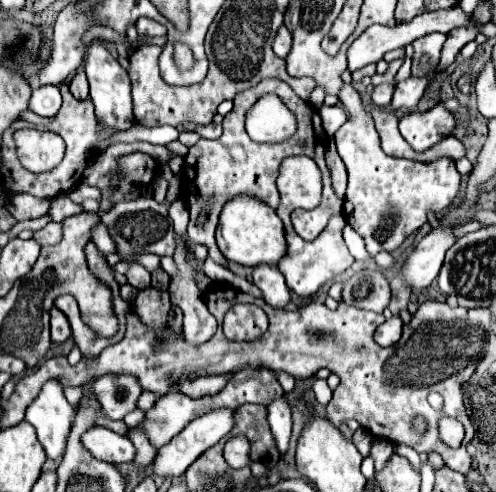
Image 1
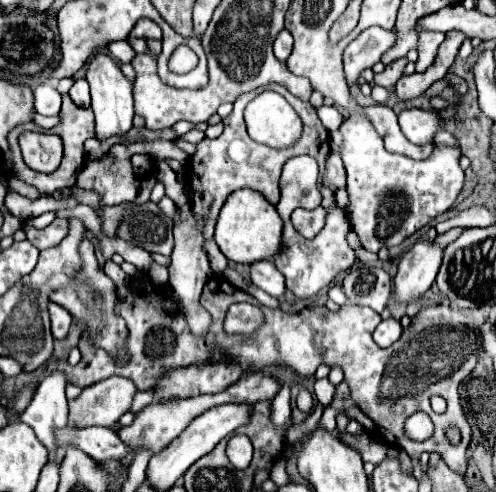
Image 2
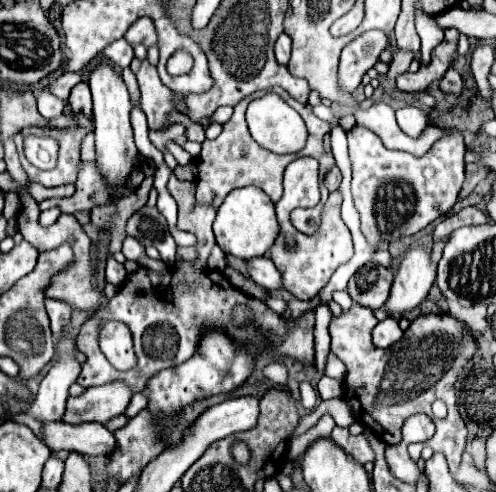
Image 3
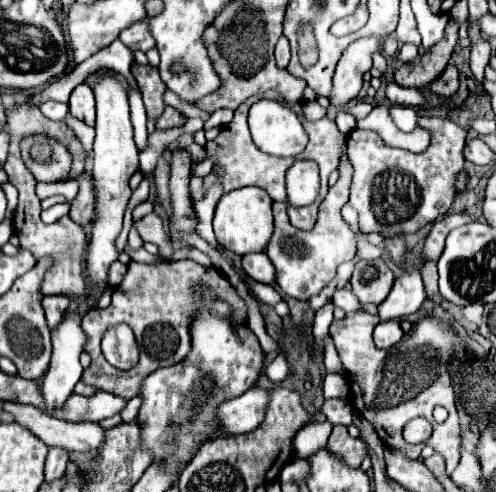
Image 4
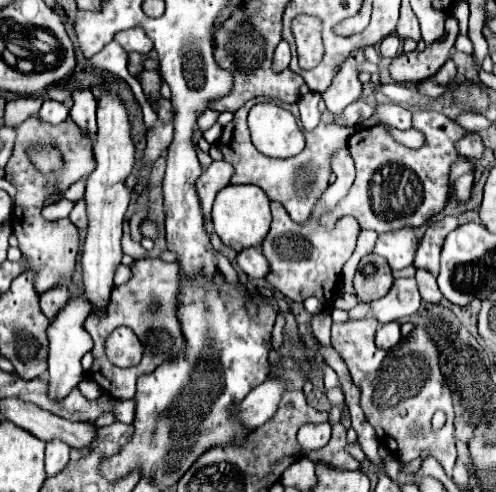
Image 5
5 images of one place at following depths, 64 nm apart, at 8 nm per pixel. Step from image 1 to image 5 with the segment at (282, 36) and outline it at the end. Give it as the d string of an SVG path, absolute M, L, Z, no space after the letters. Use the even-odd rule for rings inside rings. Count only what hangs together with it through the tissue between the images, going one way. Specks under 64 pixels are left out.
M280 40L280 44L276 46L276 52L274 52L274 62L272 62L272 68L276 72L282 72L286 70L290 64L290 46L286 40Z

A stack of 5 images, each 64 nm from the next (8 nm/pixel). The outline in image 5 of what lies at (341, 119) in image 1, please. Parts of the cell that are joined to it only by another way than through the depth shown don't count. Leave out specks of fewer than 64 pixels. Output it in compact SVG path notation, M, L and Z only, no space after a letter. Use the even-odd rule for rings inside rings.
M308 92L306 96L302 96L302 98L298 100L300 120L302 120L302 126L304 126L306 130L312 130L312 128L320 122L318 102L320 102L320 94L314 94L314 92Z

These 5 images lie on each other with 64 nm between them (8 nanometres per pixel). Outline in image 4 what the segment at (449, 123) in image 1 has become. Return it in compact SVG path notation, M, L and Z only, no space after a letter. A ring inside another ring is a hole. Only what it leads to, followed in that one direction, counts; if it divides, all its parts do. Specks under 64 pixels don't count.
M392 106L390 114L392 114L392 118L394 118L394 122L400 130L412 132L412 130L418 128L418 118L420 116L414 108L410 108L410 106Z

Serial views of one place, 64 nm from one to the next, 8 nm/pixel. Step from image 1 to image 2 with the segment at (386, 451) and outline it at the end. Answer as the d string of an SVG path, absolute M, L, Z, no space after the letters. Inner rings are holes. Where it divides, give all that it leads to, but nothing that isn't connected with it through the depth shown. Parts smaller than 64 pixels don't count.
M362 432L362 434L358 434L358 436L350 436L350 434L339 434L339 436L346 444L354 446L356 450L360 450L364 462L372 462L374 466L378 466L378 464L386 458L388 448L390 448L388 444L370 438L366 432Z

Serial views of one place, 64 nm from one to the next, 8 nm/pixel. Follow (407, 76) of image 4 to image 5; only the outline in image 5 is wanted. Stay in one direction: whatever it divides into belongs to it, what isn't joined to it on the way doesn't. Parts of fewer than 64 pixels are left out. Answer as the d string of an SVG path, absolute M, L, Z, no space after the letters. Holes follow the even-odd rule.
M448 16L446 34L442 36L442 40L436 40L434 44L426 46L424 52L418 52L418 54L416 52L398 54L392 60L390 76L396 82L406 82L406 84L420 84L420 80L428 80L448 60L450 50L456 42L456 36L458 36L458 22L456 18Z

